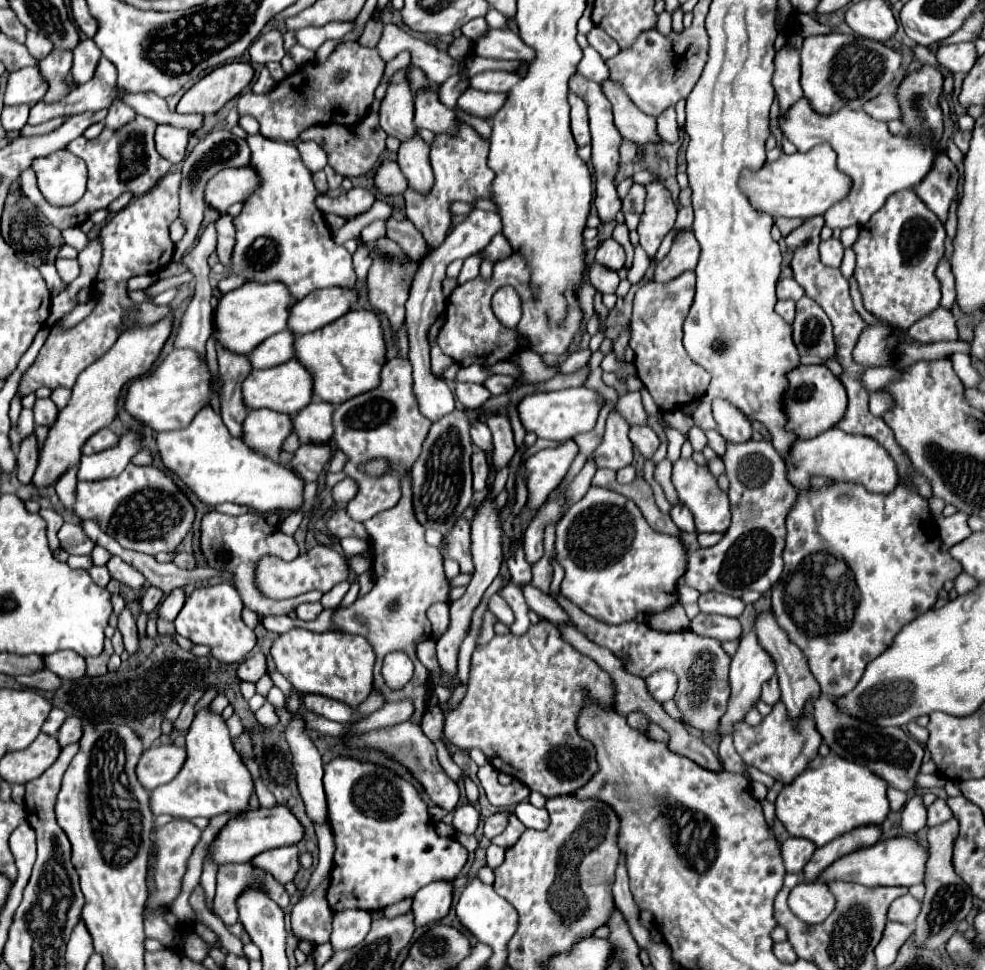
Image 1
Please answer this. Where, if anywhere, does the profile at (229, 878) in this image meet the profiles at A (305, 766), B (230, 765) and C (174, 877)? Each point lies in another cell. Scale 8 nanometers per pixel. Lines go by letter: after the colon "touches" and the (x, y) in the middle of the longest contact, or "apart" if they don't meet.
A: apart
B: apart
C: apart

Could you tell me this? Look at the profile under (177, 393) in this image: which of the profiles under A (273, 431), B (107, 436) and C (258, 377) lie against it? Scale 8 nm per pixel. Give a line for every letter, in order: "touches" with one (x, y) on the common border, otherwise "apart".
A: apart
B: apart
C: apart

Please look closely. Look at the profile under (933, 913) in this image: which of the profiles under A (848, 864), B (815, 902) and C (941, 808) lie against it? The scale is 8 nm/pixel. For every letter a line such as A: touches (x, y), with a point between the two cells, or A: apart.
A: touches (925, 867)
B: apart
C: touches (942, 822)

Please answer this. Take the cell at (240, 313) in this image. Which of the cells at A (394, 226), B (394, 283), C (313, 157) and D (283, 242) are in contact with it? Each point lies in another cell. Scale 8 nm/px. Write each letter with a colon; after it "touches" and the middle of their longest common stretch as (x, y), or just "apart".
A: apart
B: apart
C: apart
D: touches (272, 282)

